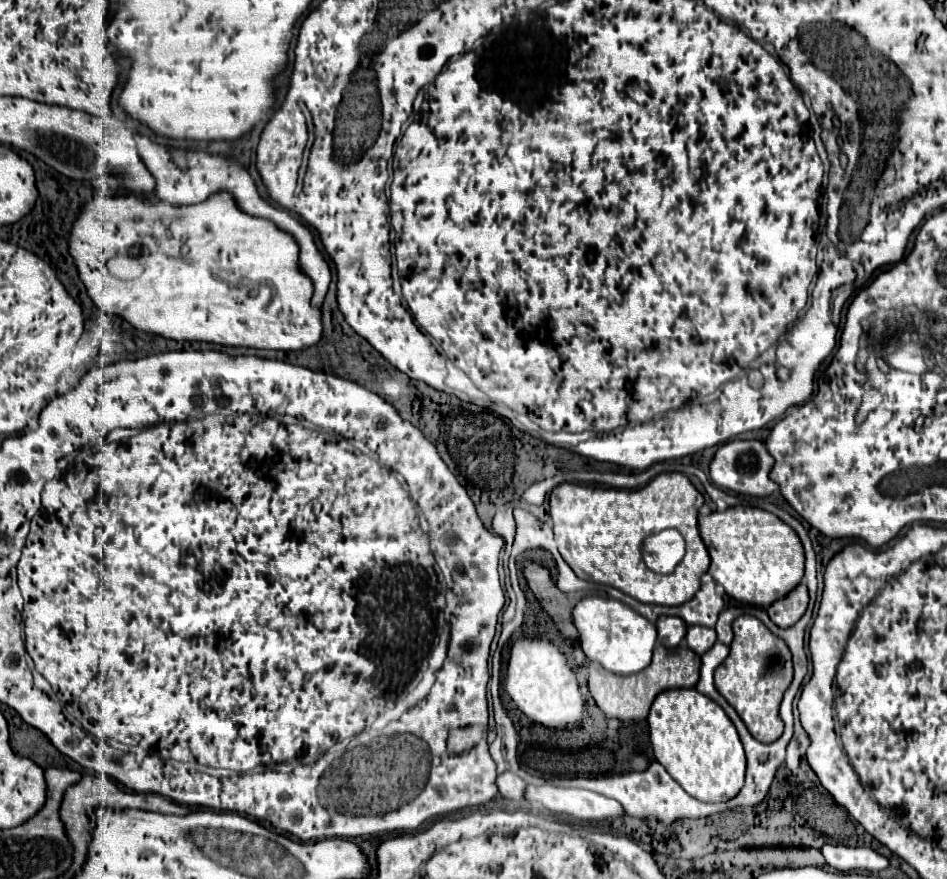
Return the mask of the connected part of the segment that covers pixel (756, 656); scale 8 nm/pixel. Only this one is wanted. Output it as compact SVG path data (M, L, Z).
M740 615L734 623L734 641L730 655L714 671L714 683L720 695L736 709L748 731L762 743L772 743L782 735L784 723L778 715L778 707L784 691L794 677L792 653L784 639L774 635L760 619L752 615Z

